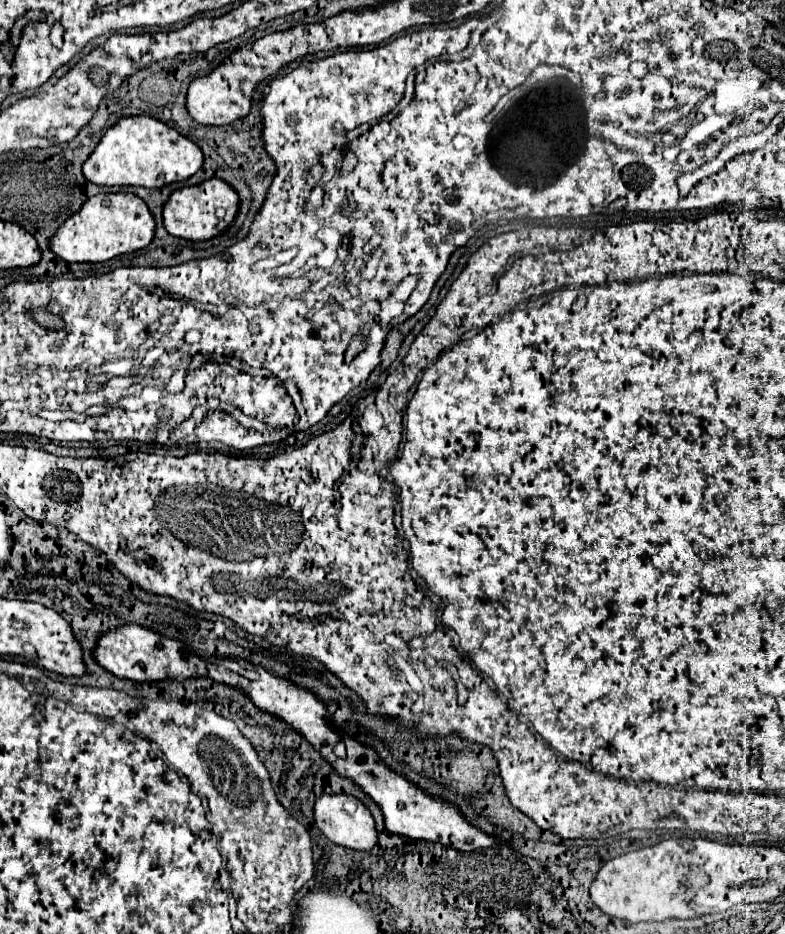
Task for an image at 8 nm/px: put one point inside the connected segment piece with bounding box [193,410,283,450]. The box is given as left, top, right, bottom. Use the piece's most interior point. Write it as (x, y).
(220, 426)

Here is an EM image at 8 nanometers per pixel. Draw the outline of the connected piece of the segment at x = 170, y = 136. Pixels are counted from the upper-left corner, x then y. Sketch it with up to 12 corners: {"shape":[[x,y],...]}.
{"shape":[[149,116],[121,118],[83,164],[101,186],[163,188],[201,148]]}

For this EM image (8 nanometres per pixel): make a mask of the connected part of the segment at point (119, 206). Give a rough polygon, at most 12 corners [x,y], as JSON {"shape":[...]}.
{"shape":[[107,192],[65,220],[51,248],[65,262],[107,262],[149,246],[139,196]]}

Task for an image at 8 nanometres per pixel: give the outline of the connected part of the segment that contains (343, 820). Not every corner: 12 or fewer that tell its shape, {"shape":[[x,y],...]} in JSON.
{"shape":[[337,796],[313,804],[315,826],[335,844],[371,850],[373,816],[347,814]]}

